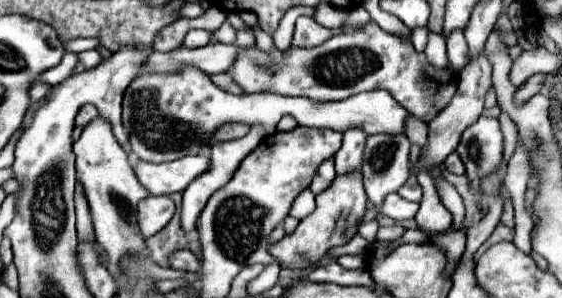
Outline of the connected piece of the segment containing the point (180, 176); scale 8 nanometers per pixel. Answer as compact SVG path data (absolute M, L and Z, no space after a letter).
M186 155L170 163L140 161L136 165L136 177L150 195L170 195L184 191L200 173L206 173L208 169L208 155Z

